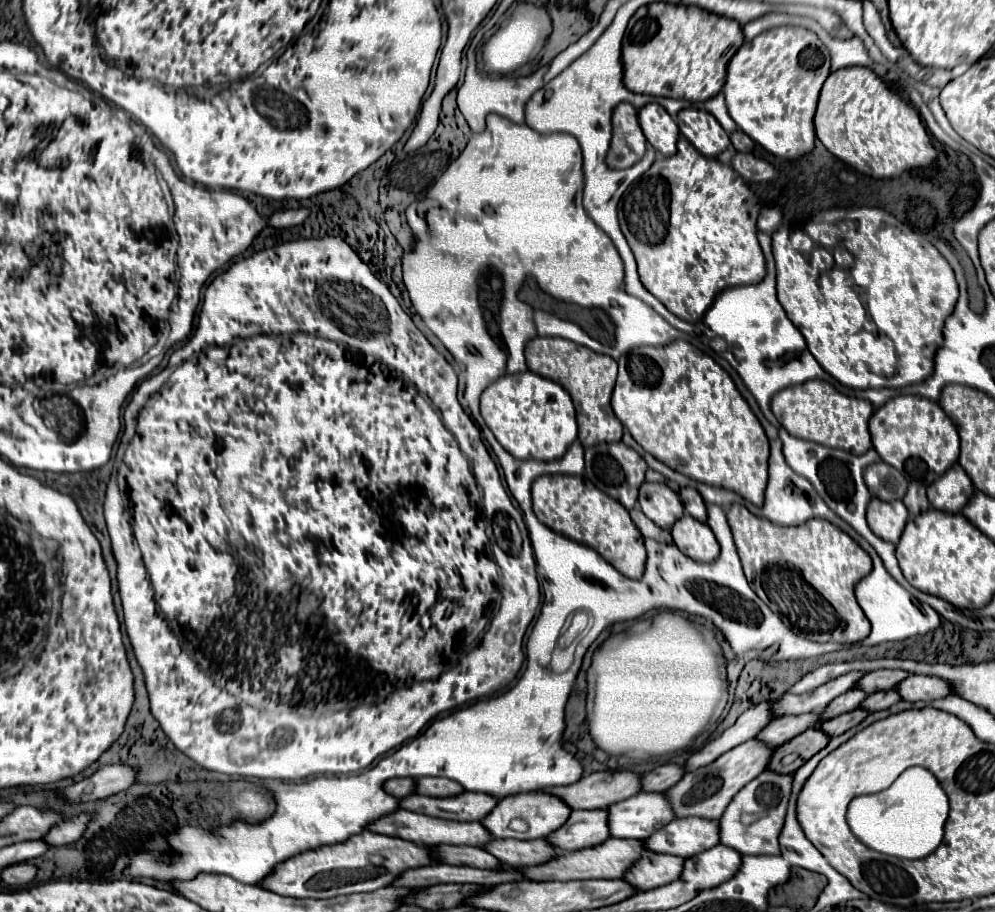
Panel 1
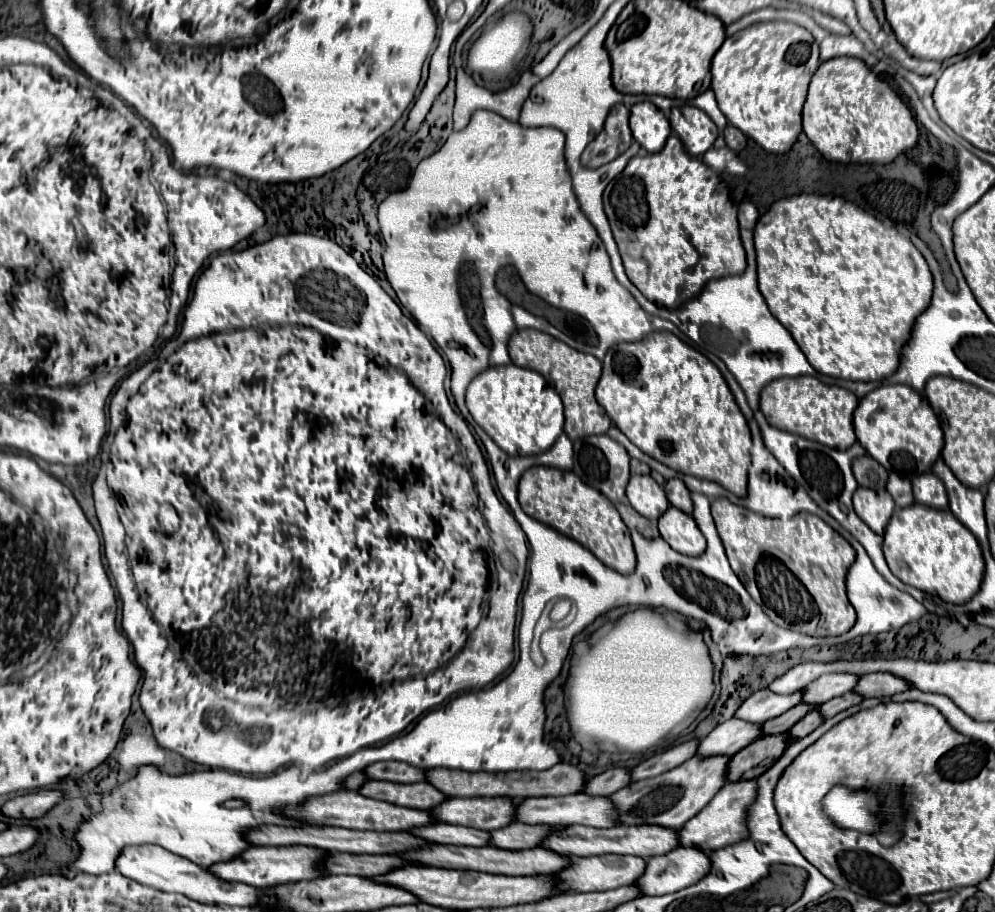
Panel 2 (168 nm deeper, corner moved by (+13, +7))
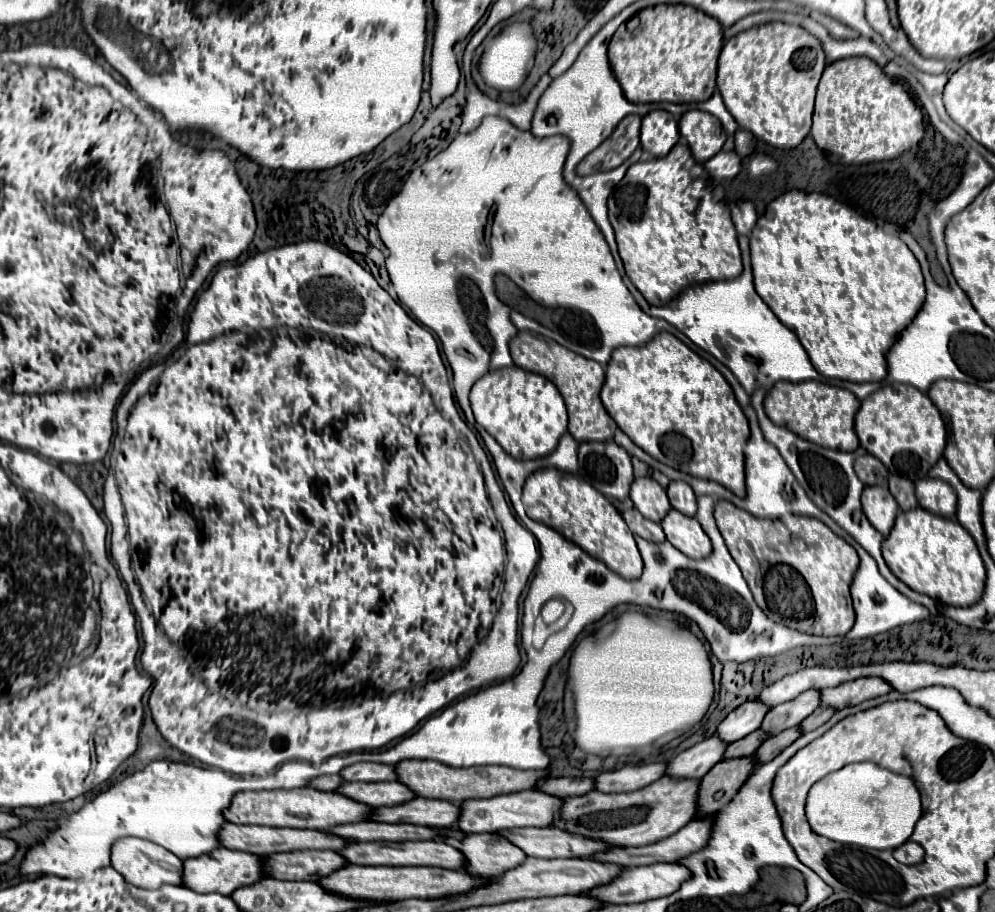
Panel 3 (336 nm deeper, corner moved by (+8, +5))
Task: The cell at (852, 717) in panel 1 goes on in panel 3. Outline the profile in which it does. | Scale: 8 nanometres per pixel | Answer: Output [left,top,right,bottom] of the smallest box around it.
[755,726,803,766]

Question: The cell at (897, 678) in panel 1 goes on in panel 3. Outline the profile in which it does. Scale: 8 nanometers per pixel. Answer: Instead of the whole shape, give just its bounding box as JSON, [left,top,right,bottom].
[761,690,821,732]

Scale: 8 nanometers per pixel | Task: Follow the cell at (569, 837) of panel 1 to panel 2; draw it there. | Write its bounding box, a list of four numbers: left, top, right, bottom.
[490,822,554,850]

